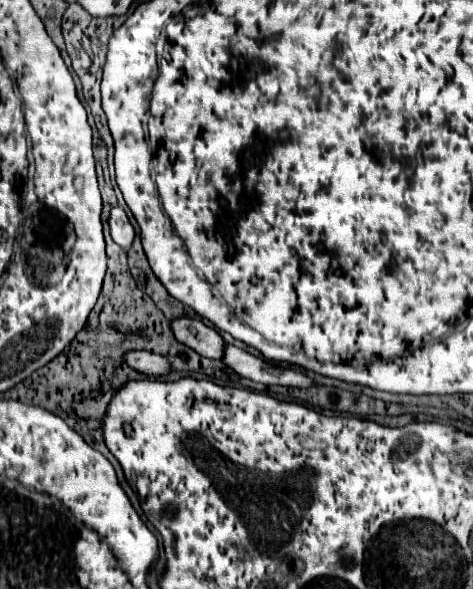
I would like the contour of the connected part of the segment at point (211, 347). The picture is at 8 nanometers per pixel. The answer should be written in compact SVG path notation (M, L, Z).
M178 317L178 319L172 319L170 327L172 327L174 337L180 343L188 345L190 349L200 353L202 357L222 359L222 347L224 347L222 337L214 329L206 327L200 319Z

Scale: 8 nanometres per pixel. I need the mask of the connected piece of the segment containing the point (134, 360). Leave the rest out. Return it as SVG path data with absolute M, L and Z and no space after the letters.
M128 351L124 355L126 365L146 375L166 375L170 371L170 363L162 355L154 355L148 351Z

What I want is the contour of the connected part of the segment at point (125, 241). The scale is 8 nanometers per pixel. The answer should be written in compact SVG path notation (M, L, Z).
M114 207L108 215L108 225L110 225L110 235L112 235L114 243L128 249L134 241L134 227L130 225L128 215L124 213L124 209Z

